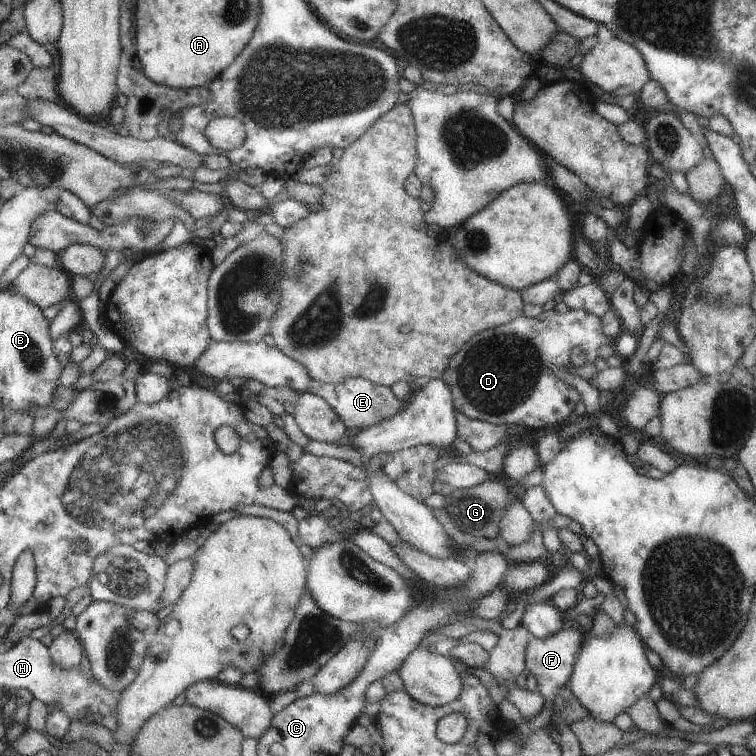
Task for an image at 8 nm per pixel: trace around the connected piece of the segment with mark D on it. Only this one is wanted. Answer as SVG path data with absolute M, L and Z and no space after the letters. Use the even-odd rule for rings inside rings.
M553 309L549 312L543 311L536 317L526 317L522 314L508 323L476 334L459 352L456 352L455 356L450 358L441 380L453 395L455 409L467 418L485 421L498 427L518 425L549 430L552 424L567 418L581 400L577 390L556 377L550 366L563 367L589 382L598 372L593 364L598 349L603 345L612 346L613 342L616 342L616 337L607 338L601 327L600 317L579 309L569 309L564 314ZM574 348L581 348L588 359L582 368L574 368L571 365L570 357Z

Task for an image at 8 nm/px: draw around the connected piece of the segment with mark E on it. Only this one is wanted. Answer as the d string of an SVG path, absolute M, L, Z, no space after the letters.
M349 377L340 383L324 383L311 380L307 392L320 396L339 415L348 430L358 432L403 411L405 402L400 401L390 387L375 384L363 377Z

